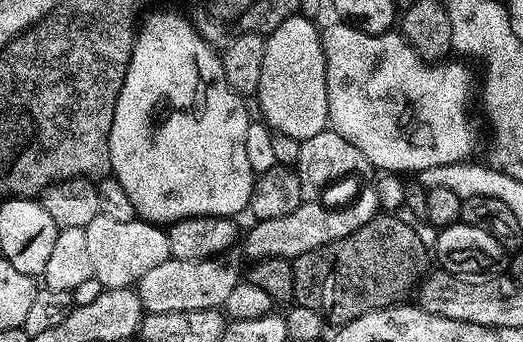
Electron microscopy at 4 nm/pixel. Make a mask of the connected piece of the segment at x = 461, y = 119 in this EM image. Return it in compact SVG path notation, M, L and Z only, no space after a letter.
M344 22L336 23L321 28L328 127L343 134L351 146L356 146L369 159L374 169L382 168L385 172L420 174L435 166L462 163L473 148L473 128L465 113L465 103L469 100L469 74L464 66L421 60L400 31L390 30L376 36Z

